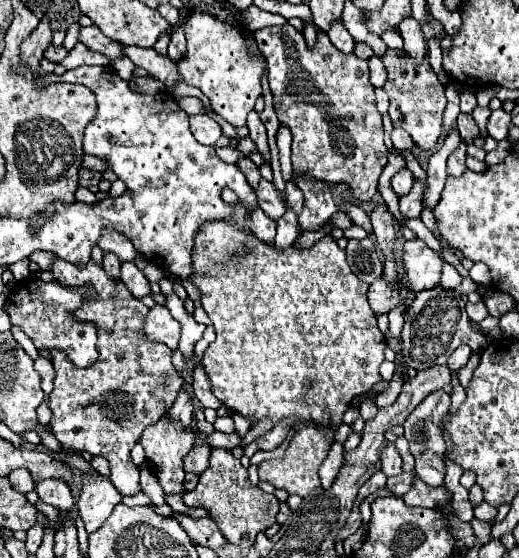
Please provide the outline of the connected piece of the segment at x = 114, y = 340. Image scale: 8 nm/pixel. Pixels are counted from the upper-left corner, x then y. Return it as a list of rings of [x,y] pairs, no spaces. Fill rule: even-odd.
[[[37,250],[37,252],[33,252],[33,256],[29,256],[29,260],[35,262],[35,264],[39,264],[41,270],[49,270],[49,272],[53,274],[53,278],[55,278],[61,286],[71,286],[71,288],[75,288],[75,286],[93,286],[94,288],[94,291],[85,297],[83,306],[81,306],[81,310],[77,312],[77,316],[79,316],[81,322],[93,322],[93,324],[97,326],[97,338],[99,338],[99,340],[97,340],[97,344],[99,344],[99,358],[97,358],[97,362],[91,364],[89,368],[77,368],[77,366],[71,364],[71,360],[67,358],[65,352],[61,352],[59,348],[53,348],[53,350],[51,350],[51,362],[53,362],[53,368],[55,368],[53,392],[49,394],[49,408],[51,408],[51,412],[53,412],[53,420],[51,420],[53,434],[55,434],[55,438],[61,442],[61,446],[63,446],[65,450],[77,450],[77,452],[89,452],[89,454],[105,456],[105,458],[109,460],[109,466],[111,466],[111,476],[109,476],[109,478],[111,478],[113,486],[115,486],[123,496],[135,496],[135,494],[141,492],[141,486],[139,486],[139,468],[131,462],[129,452],[131,452],[131,448],[137,444],[141,432],[143,432],[149,424],[155,424],[155,422],[161,418],[161,412],[165,412],[165,410],[171,408],[171,404],[173,404],[173,400],[175,400],[179,388],[183,386],[183,380],[179,378],[177,370],[175,370],[173,364],[171,364],[171,350],[169,350],[165,344],[157,344],[157,342],[149,342],[149,340],[145,340],[145,334],[141,332],[141,316],[145,316],[145,312],[147,312],[149,308],[143,306],[137,298],[133,298],[131,292],[125,288],[125,284],[123,284],[121,280],[113,280],[111,276],[107,276],[101,264],[97,264],[97,262],[93,262],[93,260],[89,260],[85,266],[77,266],[77,264],[71,264],[71,262],[57,262],[57,258],[53,256],[53,252],[45,252],[45,250]]]

